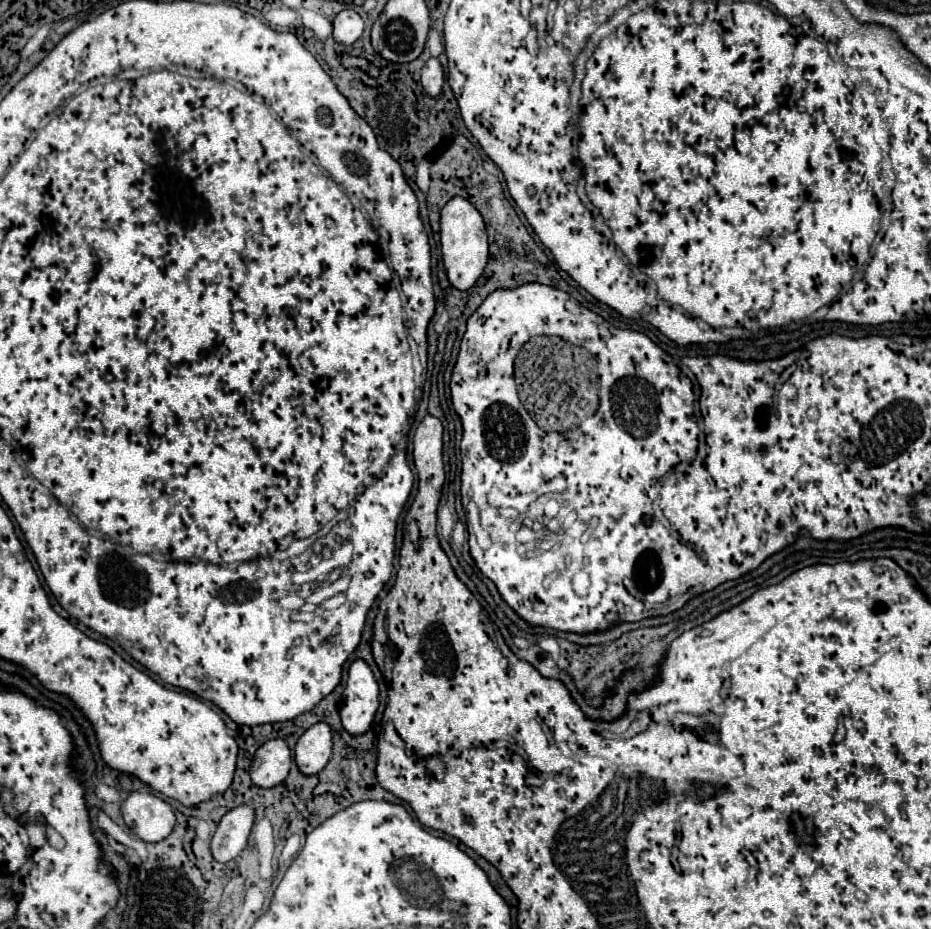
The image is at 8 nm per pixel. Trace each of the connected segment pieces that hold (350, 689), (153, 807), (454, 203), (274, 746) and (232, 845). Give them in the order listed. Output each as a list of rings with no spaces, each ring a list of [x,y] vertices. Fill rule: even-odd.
[[[358,659],[348,669],[348,683],[340,707],[342,725],[350,735],[364,735],[372,729],[378,713],[378,683],[370,667]]]
[[[130,793],[122,805],[122,817],[128,829],[146,843],[166,839],[176,823],[172,807],[152,793]]]
[[[454,197],[444,205],[440,225],[442,225],[442,231],[440,231],[442,259],[446,265],[448,279],[456,289],[466,291],[476,283],[476,279],[482,275],[488,263],[488,241],[486,241],[486,227],[484,227],[482,215],[464,197]]]
[[[270,739],[258,751],[250,765],[252,783],[264,789],[280,785],[290,771],[292,755],[284,739]]]
[[[242,805],[228,811],[220,819],[218,829],[210,841],[212,857],[220,863],[228,863],[234,857],[238,857],[248,843],[252,823],[254,823],[254,809]]]

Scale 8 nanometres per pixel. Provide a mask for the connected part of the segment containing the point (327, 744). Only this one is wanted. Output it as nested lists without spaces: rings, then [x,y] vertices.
[[[316,723],[296,743],[296,765],[304,775],[320,773],[332,755],[332,733],[326,723]]]

